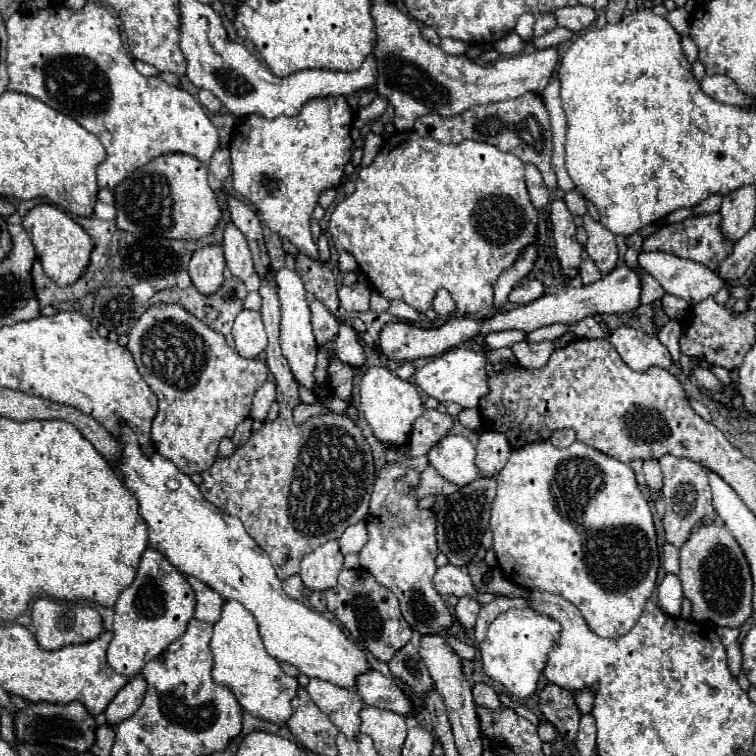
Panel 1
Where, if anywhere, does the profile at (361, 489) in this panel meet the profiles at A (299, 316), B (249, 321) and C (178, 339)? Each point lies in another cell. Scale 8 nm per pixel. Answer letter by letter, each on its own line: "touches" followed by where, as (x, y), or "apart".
A: touches (279, 330)
B: touches (265, 331)
C: touches (267, 366)

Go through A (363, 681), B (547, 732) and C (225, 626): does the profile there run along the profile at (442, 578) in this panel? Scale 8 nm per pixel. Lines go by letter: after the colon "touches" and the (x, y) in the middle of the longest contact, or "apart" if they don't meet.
A: apart
B: apart
C: apart

